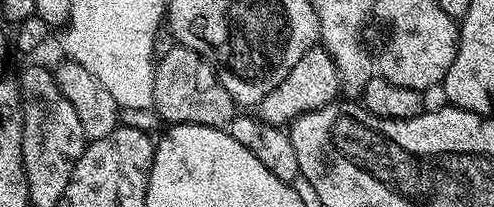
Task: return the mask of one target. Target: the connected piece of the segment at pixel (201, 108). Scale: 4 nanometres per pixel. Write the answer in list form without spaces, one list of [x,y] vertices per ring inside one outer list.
[[[175,45],[167,55],[157,60],[154,69],[154,105],[153,110],[158,111],[162,119],[167,119],[167,124],[191,123],[192,125],[204,125],[205,127],[216,127],[219,129],[229,128],[230,122],[236,114],[234,98],[222,88],[218,81],[215,68],[210,67],[198,56],[199,52],[193,47]]]

